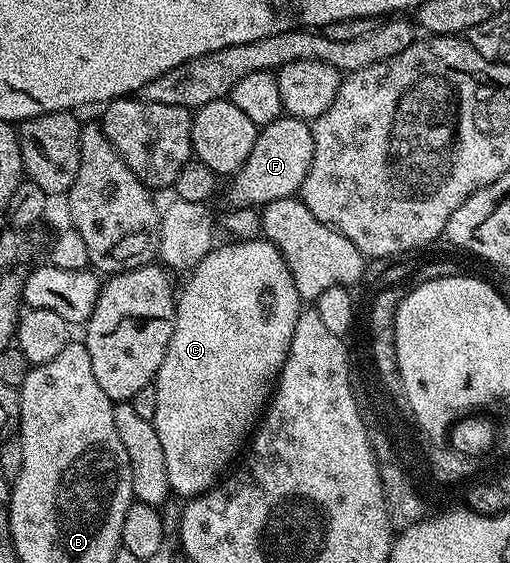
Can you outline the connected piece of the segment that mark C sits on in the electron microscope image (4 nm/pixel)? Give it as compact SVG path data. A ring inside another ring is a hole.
M259 236L252 240L227 241L227 246L215 245L212 250L193 270L189 271L187 280L176 294L174 304L174 331L172 340L168 344L168 352L164 356L164 364L160 364L158 376L152 385L156 390L156 412L153 424L156 432L160 436L160 448L164 448L164 460L168 464L168 484L175 495L179 494L182 500L197 498L199 494L206 493L223 477L226 465L237 456L243 453L248 439L253 435L268 403L276 389L278 375L282 372L282 365L286 362L286 357L292 344L292 336L296 332L296 320L304 309L304 300L296 292L296 280L292 280L292 272L288 272L288 264L284 256L274 243L266 241Z

